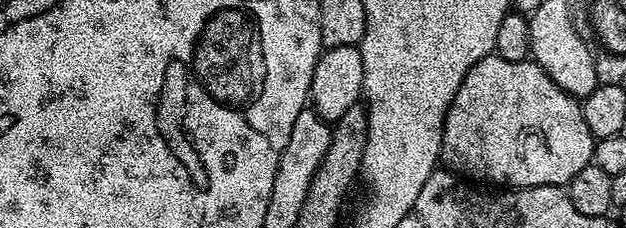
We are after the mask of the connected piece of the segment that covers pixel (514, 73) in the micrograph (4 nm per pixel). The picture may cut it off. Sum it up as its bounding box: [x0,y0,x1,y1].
[442,52,596,190]

